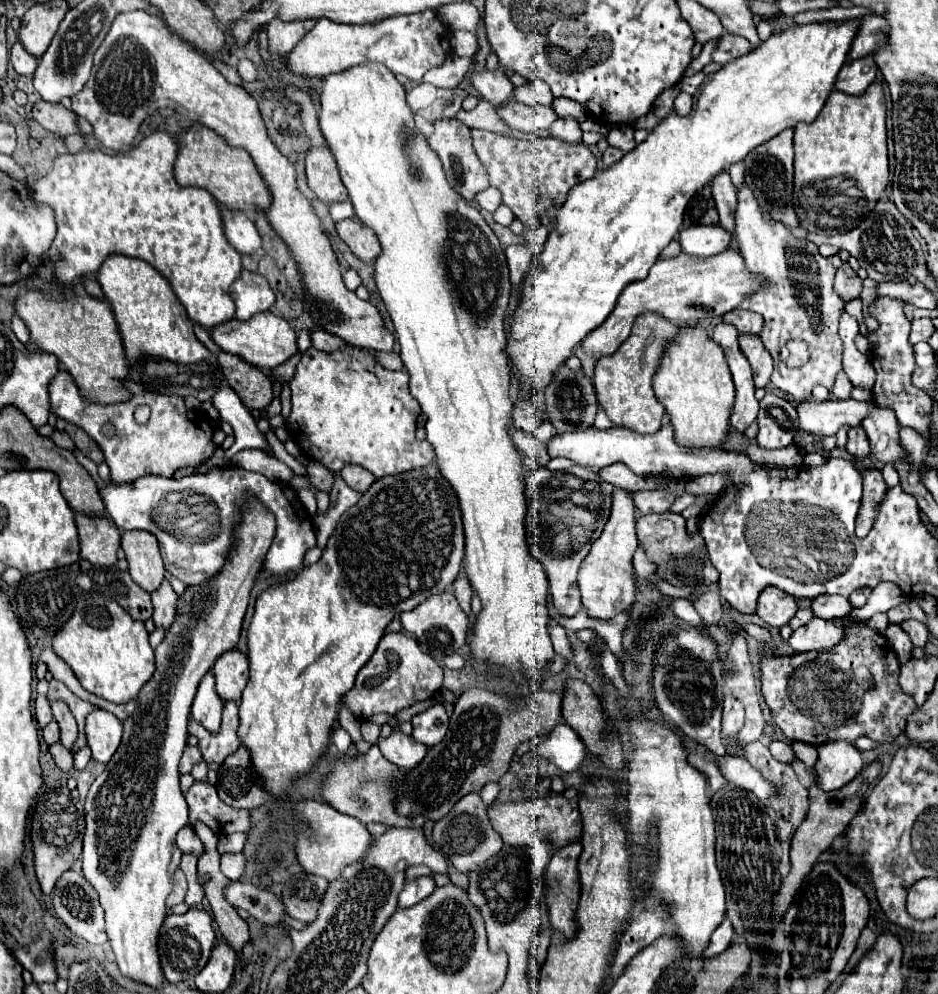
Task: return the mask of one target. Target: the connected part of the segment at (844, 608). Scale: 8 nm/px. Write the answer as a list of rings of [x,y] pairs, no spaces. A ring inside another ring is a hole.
[[[818,595],[818,597],[810,599],[810,609],[812,609],[814,617],[834,619],[834,617],[848,615],[852,611],[852,605],[842,595]]]

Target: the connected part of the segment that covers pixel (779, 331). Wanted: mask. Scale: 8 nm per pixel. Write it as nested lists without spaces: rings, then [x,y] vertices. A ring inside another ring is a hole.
[[[744,187],[738,191],[738,209],[736,209],[736,231],[734,231],[738,251],[742,253],[746,267],[764,277],[764,283],[756,289],[756,293],[750,297],[750,309],[760,313],[764,317],[764,329],[760,333],[766,349],[774,357],[774,373],[772,373],[772,385],[780,391],[792,395],[798,403],[808,401],[812,395],[812,389],[816,385],[824,385],[826,389],[834,387],[836,375],[844,369],[842,367],[842,353],[844,345],[838,335],[838,323],[844,311],[844,301],[834,293],[832,281],[836,267],[830,265],[820,253],[818,247],[804,239],[798,241],[792,237],[790,229],[786,229],[780,221],[772,221],[768,213],[760,209],[756,203],[754,193]]]

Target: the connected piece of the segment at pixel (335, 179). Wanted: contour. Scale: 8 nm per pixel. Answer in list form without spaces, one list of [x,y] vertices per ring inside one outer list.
[[[328,145],[312,147],[306,155],[306,175],[310,189],[326,203],[346,201],[348,193],[338,173],[338,163]]]

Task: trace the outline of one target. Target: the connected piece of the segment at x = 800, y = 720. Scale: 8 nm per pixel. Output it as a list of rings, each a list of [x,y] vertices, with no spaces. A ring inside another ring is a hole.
[[[856,623],[846,627],[846,635],[836,647],[818,655],[800,653],[762,659],[762,695],[776,725],[790,741],[820,747],[840,739],[854,743],[860,735],[866,735],[884,743],[904,731],[906,717],[917,708],[898,685],[898,669],[898,657],[886,637],[866,623]]]

